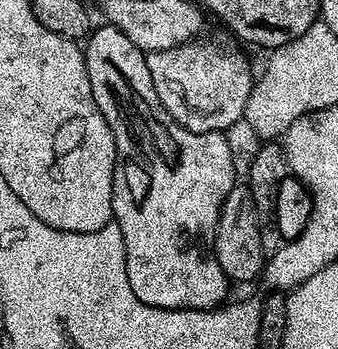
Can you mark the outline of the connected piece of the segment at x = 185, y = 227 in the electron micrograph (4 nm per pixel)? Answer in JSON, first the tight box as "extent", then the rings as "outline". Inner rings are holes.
{"extent":[83,22,238,310],"outline":[[[105,22],[102,28],[94,27],[83,44],[85,65],[87,66],[87,78],[91,78],[91,94],[95,94],[95,102],[107,118],[107,126],[111,126],[111,134],[117,143],[117,165],[113,175],[113,220],[119,226],[123,234],[123,246],[125,247],[125,261],[127,262],[127,282],[131,282],[131,290],[139,302],[156,308],[190,308],[191,310],[207,310],[219,308],[226,303],[225,296],[231,288],[231,282],[223,274],[223,270],[217,261],[217,255],[213,252],[213,243],[217,237],[217,223],[223,202],[227,194],[238,183],[237,168],[233,165],[233,148],[229,145],[228,135],[225,132],[192,132],[187,130],[159,102],[159,94],[155,94],[155,82],[151,82],[151,70],[147,70],[145,53],[127,38],[115,25]]]}

